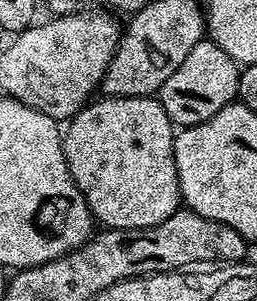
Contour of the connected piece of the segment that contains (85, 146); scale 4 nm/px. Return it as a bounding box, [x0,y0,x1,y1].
[63,97,182,231]

